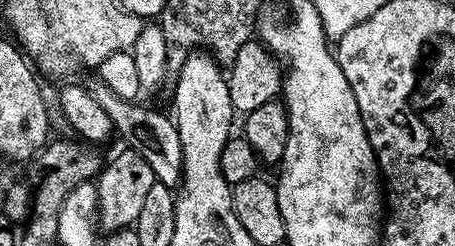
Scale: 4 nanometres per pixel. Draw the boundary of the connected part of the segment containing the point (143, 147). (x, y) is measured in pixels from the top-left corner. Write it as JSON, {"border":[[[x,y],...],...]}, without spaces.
{"border":[[[98,76],[85,79],[85,88],[98,106],[110,116],[115,133],[125,141],[129,149],[140,154],[152,168],[157,183],[164,184],[167,188],[175,189],[182,180],[183,160],[176,139],[178,130],[175,121],[165,112],[140,105],[140,102],[124,100],[114,93],[110,86],[106,86]]]}

